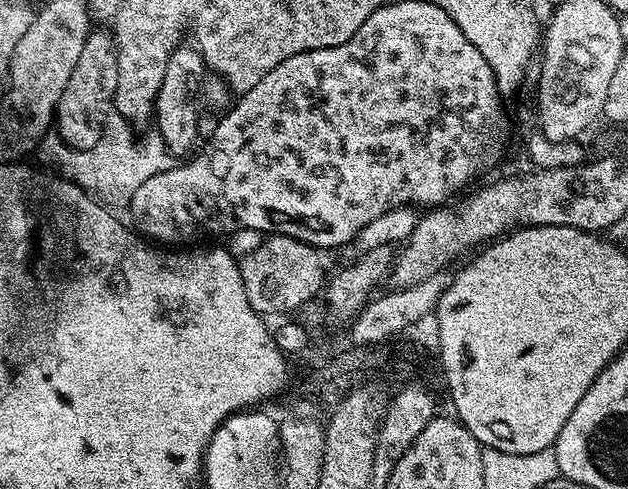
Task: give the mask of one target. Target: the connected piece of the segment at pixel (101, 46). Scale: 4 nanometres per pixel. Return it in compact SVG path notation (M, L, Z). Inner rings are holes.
M103 28L94 29L87 35L81 57L56 106L55 128L58 128L64 143L79 150L91 149L104 137L103 128L97 116L112 110L119 90L119 58L116 55L114 35Z

